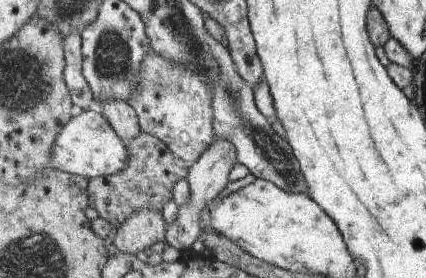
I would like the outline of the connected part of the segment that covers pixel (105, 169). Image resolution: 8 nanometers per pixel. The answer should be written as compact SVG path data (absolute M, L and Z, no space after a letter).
M94 107L78 111L63 127L56 140L49 167L92 179L109 176L126 169L129 159L128 143L119 136L109 119Z

